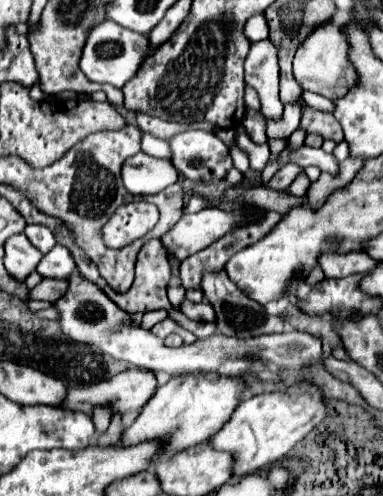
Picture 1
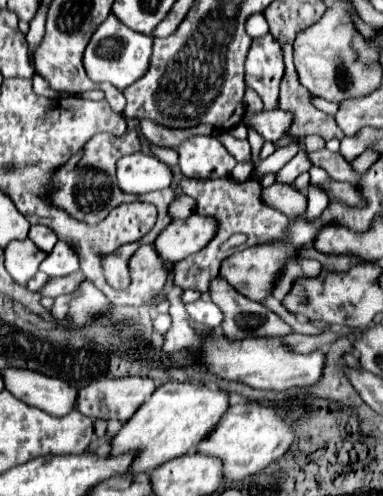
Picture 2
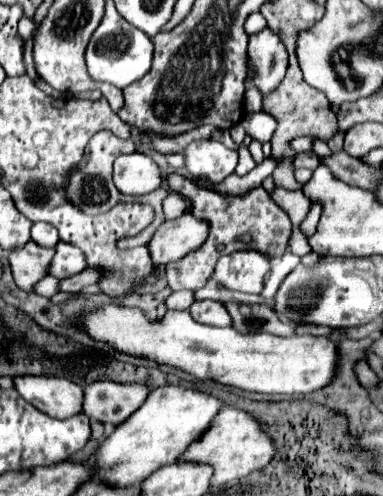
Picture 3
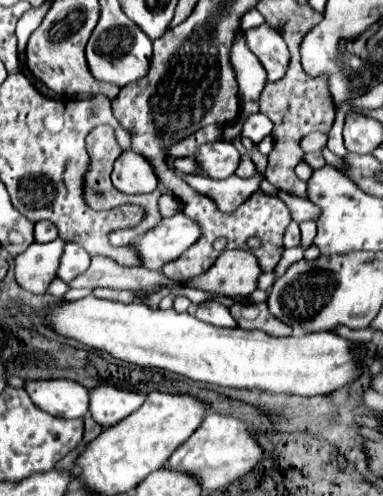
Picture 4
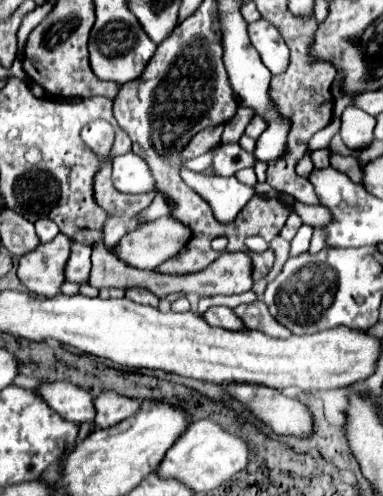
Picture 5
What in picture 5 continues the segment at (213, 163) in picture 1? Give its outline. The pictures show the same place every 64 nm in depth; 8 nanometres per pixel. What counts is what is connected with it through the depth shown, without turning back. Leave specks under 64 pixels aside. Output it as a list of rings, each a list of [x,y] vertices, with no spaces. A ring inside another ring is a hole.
[[[222,144],[214,156],[214,172],[220,176],[234,176],[242,168],[254,168],[256,156],[246,152],[240,144]]]

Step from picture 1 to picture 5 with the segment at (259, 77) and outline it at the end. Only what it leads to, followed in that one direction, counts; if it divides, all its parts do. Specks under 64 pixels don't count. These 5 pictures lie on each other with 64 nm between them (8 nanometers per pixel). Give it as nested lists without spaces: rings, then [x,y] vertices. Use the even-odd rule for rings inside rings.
[[[258,20],[248,26],[248,34],[254,48],[260,52],[260,58],[266,68],[274,76],[278,72],[284,72],[284,68],[288,66],[288,46],[284,44],[280,32],[270,22]]]

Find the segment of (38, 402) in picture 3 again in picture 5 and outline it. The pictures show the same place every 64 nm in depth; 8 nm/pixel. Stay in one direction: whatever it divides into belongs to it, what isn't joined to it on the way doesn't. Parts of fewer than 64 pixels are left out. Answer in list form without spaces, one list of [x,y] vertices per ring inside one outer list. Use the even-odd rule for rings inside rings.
[[[52,382],[38,388],[38,394],[50,404],[52,410],[56,410],[64,420],[84,424],[94,422],[96,408],[92,396],[70,384],[70,382]]]

